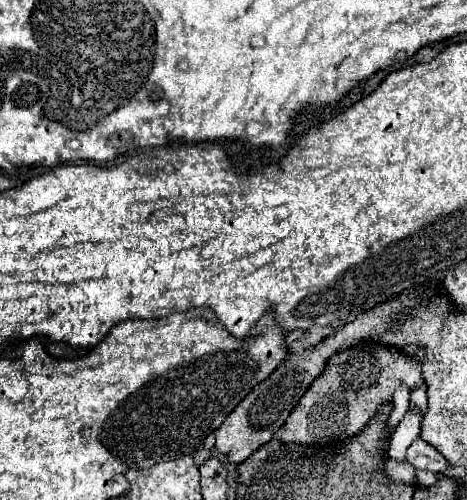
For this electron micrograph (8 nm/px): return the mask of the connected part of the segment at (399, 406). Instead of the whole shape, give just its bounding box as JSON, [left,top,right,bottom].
[385,388,409,440]

